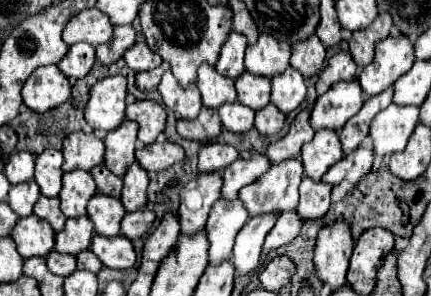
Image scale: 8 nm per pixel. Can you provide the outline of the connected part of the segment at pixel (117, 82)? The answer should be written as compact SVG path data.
M113 75L97 81L91 87L91 99L85 107L85 121L97 133L109 133L125 121L127 81L123 75Z

